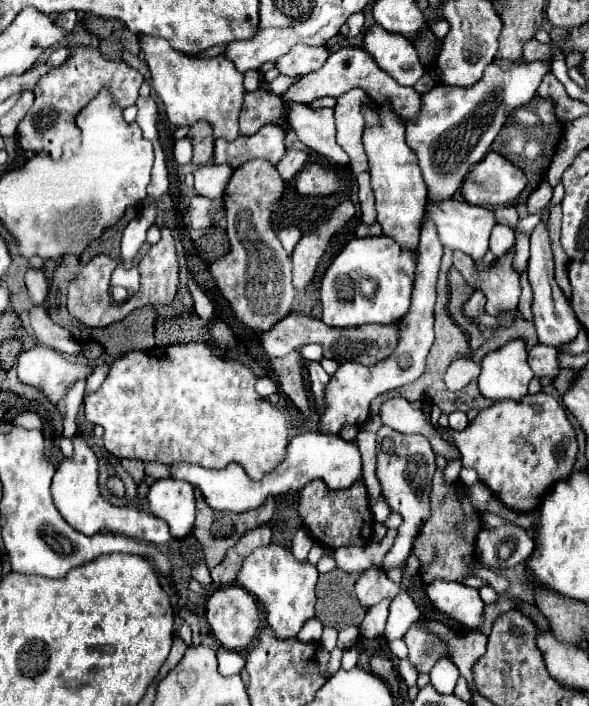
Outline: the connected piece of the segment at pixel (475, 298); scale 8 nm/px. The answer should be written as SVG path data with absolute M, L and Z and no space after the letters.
M477 289L473 295L471 295L471 299L465 303L465 315L467 317L471 317L471 319L477 319L477 317L481 317L483 313L485 313L485 295L481 293L481 289Z

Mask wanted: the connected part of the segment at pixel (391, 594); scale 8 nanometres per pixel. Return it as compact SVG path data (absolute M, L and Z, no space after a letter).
M371 567L363 571L355 583L355 593L365 609L373 607L383 599L395 599L399 591L401 591L401 583L393 583L381 567Z

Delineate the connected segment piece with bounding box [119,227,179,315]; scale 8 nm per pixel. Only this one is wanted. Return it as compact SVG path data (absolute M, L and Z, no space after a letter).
M167 227L161 229L161 240L139 261L141 289L135 297L121 303L121 311L131 313L147 303L169 303L175 301L179 287L179 265L175 257L175 245L171 231Z

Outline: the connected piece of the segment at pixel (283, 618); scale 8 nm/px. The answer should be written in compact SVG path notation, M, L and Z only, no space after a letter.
M273 543L265 549L257 549L255 553L251 553L245 559L245 565L235 581L235 585L245 587L257 597L259 603L265 605L267 623L279 639L297 637L305 621L315 615L315 583L317 569L313 565L293 559L293 553L289 549L283 549Z

